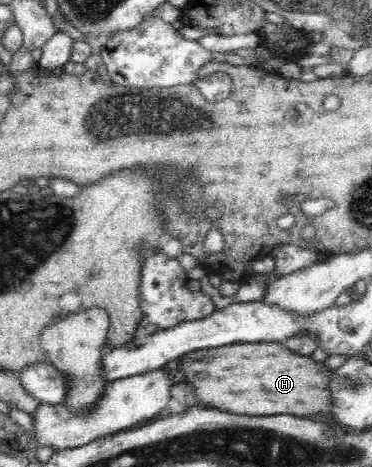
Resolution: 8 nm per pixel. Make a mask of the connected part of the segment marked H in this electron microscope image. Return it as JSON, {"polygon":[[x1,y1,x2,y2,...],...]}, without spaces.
{"polygon":[[254,342,239,343,196,350,185,354,180,369,186,374,184,381,194,388,197,402,210,404,213,409,229,412,231,414,249,416,273,416,273,414,293,414,293,416,313,416,325,414,331,410,331,393,329,393,329,378,331,369,323,363,315,361,312,357,293,353,285,342]]}

